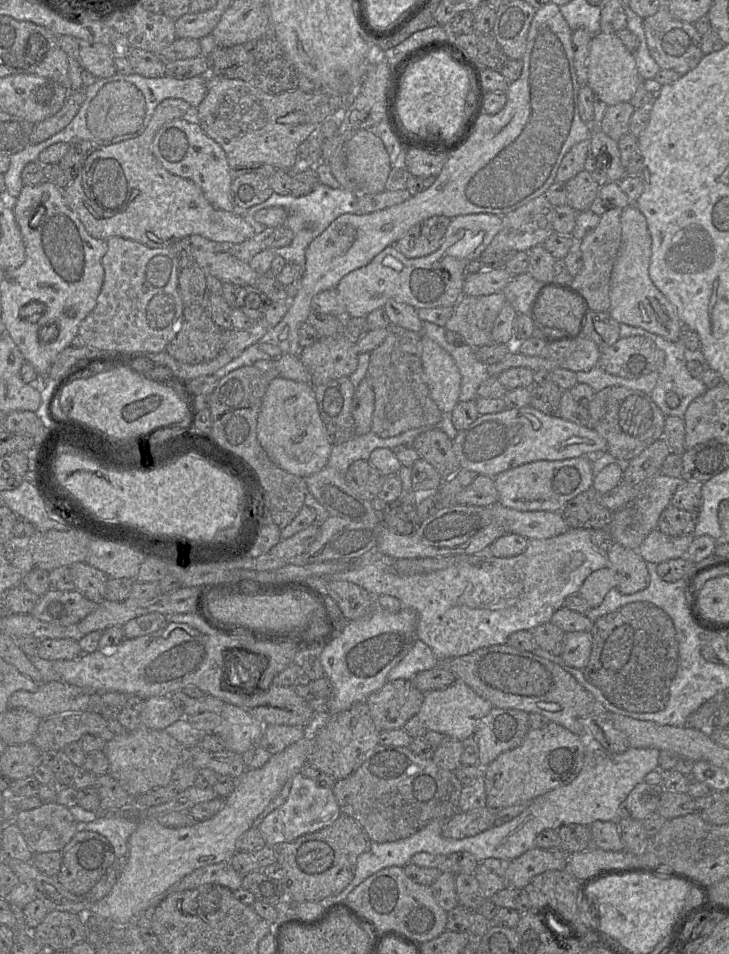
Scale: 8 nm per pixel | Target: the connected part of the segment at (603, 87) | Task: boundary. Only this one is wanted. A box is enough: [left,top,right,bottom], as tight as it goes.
[587,31,641,106]

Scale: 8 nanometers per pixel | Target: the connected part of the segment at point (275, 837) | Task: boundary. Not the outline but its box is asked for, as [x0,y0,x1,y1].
[258,773,341,847]

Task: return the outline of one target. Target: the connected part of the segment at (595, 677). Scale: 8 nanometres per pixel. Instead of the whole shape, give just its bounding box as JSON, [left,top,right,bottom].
[582,601,679,713]

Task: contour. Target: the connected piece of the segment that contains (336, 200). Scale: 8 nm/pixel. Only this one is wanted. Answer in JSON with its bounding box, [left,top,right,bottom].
[275,183,358,271]

